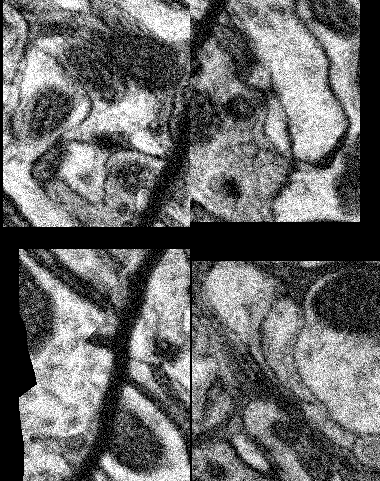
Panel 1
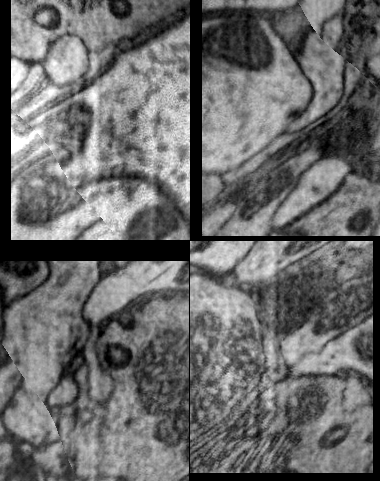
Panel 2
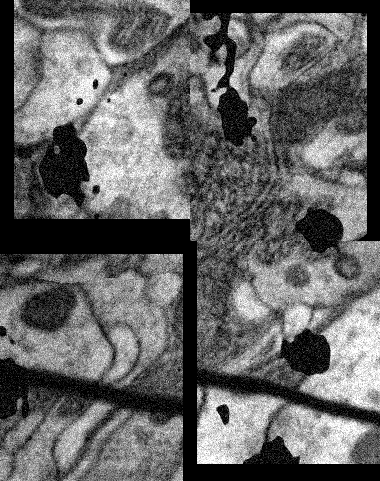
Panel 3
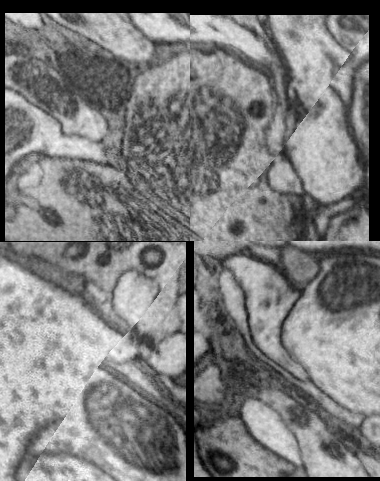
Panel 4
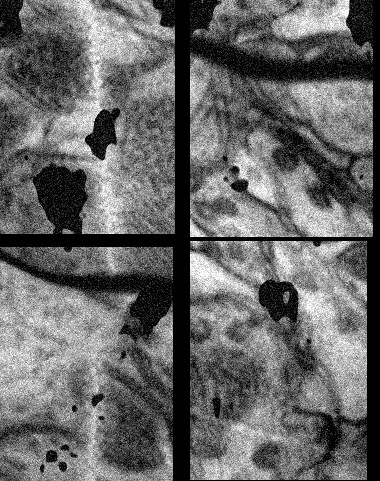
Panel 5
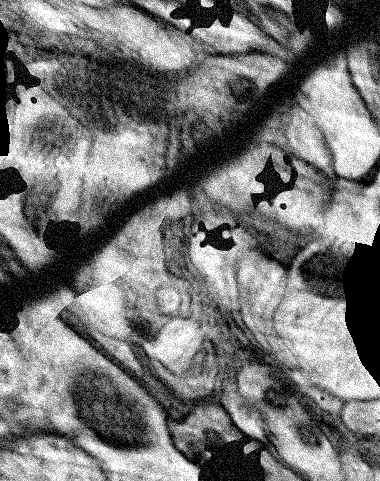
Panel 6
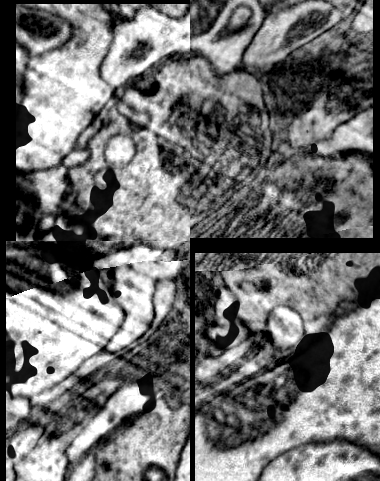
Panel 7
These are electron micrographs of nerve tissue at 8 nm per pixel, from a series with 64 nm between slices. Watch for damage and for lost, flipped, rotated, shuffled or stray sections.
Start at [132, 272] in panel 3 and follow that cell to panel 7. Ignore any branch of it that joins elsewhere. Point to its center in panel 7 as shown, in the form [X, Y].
[134, 277]

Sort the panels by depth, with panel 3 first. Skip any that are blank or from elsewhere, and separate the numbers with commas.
3, 7, 2, 4, 5, 6, 1

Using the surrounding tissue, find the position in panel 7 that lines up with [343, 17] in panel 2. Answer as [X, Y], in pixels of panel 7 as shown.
[172, 274]

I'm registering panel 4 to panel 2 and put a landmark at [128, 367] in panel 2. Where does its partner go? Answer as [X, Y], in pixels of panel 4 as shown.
[238, 121]

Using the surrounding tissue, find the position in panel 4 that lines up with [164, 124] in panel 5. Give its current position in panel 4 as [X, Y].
[179, 118]

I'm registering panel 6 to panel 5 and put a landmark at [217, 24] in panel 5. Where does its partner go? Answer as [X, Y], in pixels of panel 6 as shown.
[174, 228]

